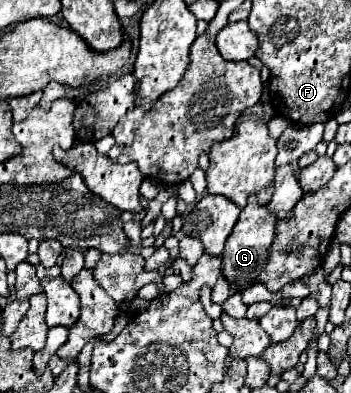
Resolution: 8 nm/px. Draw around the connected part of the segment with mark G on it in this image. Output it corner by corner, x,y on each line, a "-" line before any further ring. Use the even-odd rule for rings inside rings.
250,198
246,208
240,212
240,218
232,234
228,236
222,252
222,274
228,280
232,292
242,292
248,286
256,284
260,272
266,268
268,250
274,242
274,224
276,224
276,218
266,210
266,206
260,206
254,198

